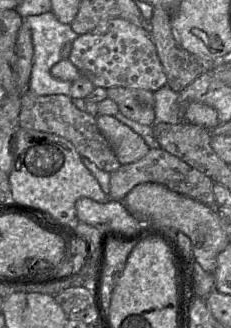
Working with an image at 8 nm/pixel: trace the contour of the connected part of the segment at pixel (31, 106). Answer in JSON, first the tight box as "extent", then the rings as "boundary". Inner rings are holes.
{"extent":[19,91,121,173],"boundary":[[[27,91],[21,97],[19,124],[24,129],[55,134],[67,139],[81,156],[88,158],[105,172],[112,173],[121,165],[109,142],[98,129],[95,117],[79,110],[69,96],[39,96]]]}

